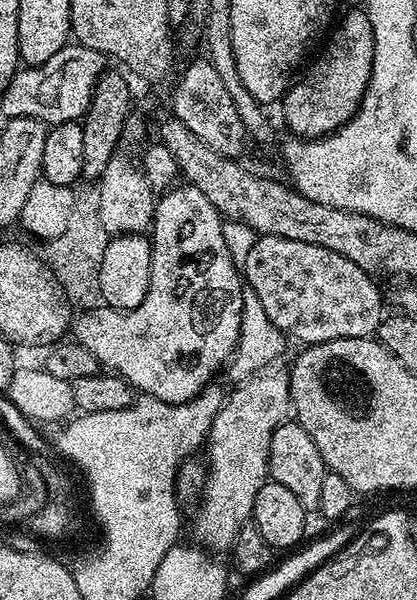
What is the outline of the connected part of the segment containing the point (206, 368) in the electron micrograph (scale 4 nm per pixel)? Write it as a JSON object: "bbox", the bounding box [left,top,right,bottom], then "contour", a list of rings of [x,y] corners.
{"bbox":[74,182,245,404],"contour":[[[183,182],[167,189],[158,197],[155,221],[149,229],[151,281],[141,306],[126,310],[106,306],[88,308],[80,320],[78,317],[74,321],[74,339],[83,344],[108,373],[123,377],[144,397],[152,396],[166,404],[189,402],[214,381],[211,379],[215,371],[222,364],[224,367],[235,353],[242,324],[245,281],[229,254],[229,246],[225,246],[224,223],[224,217],[197,186]]]}

